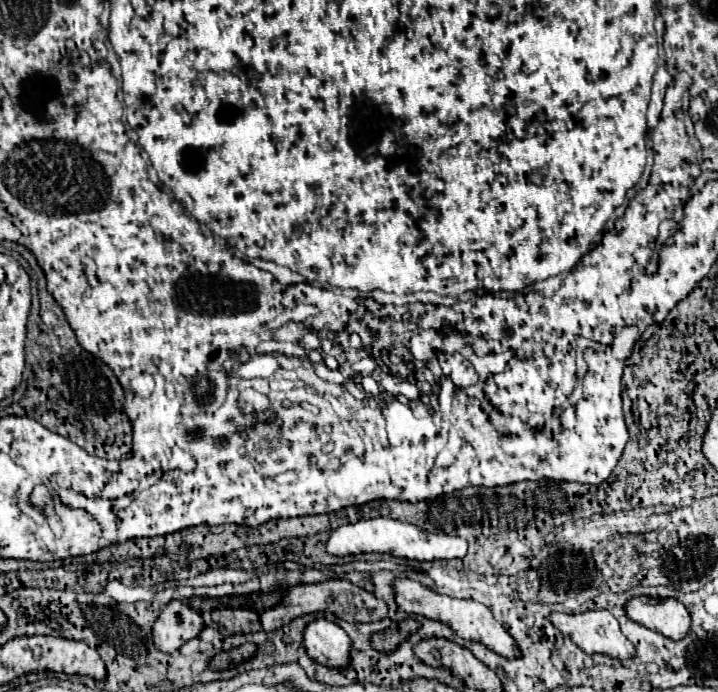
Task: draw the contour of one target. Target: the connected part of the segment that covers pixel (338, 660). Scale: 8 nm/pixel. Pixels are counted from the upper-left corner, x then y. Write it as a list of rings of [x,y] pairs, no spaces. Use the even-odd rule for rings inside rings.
[[[316,618],[304,628],[304,648],[312,660],[328,668],[342,668],[350,662],[348,634],[324,618]]]

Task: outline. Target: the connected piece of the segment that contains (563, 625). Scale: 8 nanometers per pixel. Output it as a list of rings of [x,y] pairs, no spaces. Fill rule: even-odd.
[[[590,610],[584,614],[552,612],[548,620],[586,654],[602,652],[620,660],[634,656],[634,646],[624,638],[618,620],[608,610]]]

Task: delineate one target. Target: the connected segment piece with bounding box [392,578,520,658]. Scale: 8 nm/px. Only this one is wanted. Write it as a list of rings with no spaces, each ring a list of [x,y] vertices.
[[[394,578],[392,582],[392,588],[394,588],[394,596],[396,596],[396,604],[400,610],[408,612],[408,614],[420,614],[420,616],[426,616],[426,618],[432,618],[432,620],[438,620],[438,622],[444,622],[448,624],[460,638],[466,638],[466,640],[476,640],[476,642],[482,642],[486,644],[490,650],[502,654],[502,656],[518,656],[518,648],[512,640],[512,636],[494,620],[492,612],[480,604],[480,602],[474,602],[474,600],[458,600],[458,598],[450,598],[450,596],[444,596],[444,594],[438,594],[434,592],[432,588],[416,582],[416,580],[410,580],[410,578]]]

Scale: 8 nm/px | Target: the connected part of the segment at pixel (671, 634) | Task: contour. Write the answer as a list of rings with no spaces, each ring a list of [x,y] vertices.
[[[636,596],[624,604],[624,612],[630,620],[670,640],[682,640],[690,630],[690,612],[676,598]]]

